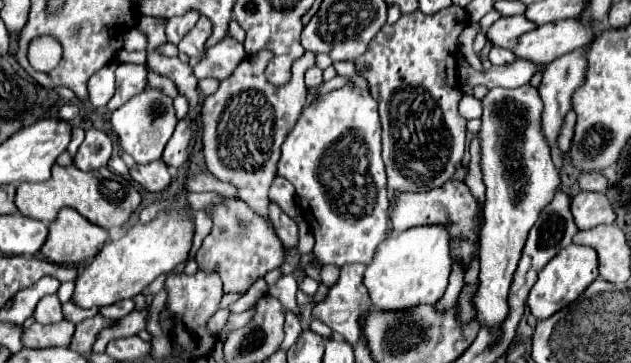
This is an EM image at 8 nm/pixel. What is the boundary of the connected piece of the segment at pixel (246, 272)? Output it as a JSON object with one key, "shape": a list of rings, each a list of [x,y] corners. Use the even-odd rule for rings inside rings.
{"shape":[[[225,198],[225,204],[221,206],[211,206],[209,208],[213,212],[213,230],[211,234],[203,240],[201,248],[197,250],[197,266],[203,272],[217,272],[221,276],[223,282],[223,292],[225,294],[245,294],[251,284],[259,278],[263,278],[269,270],[277,268],[279,264],[283,264],[283,246],[279,242],[279,236],[273,228],[273,222],[269,218],[257,216],[257,212],[253,212],[253,208],[249,208],[249,204],[245,204],[239,198]]]}

